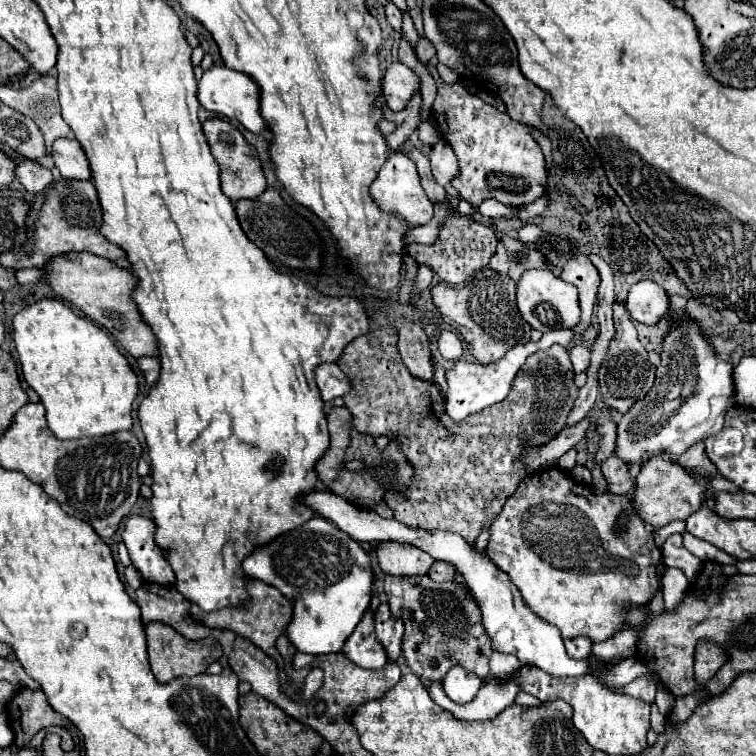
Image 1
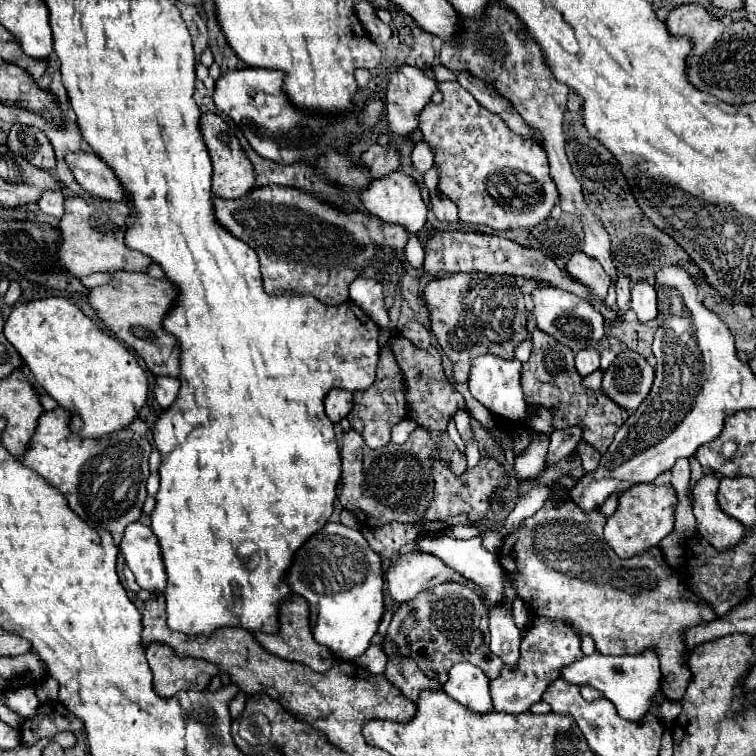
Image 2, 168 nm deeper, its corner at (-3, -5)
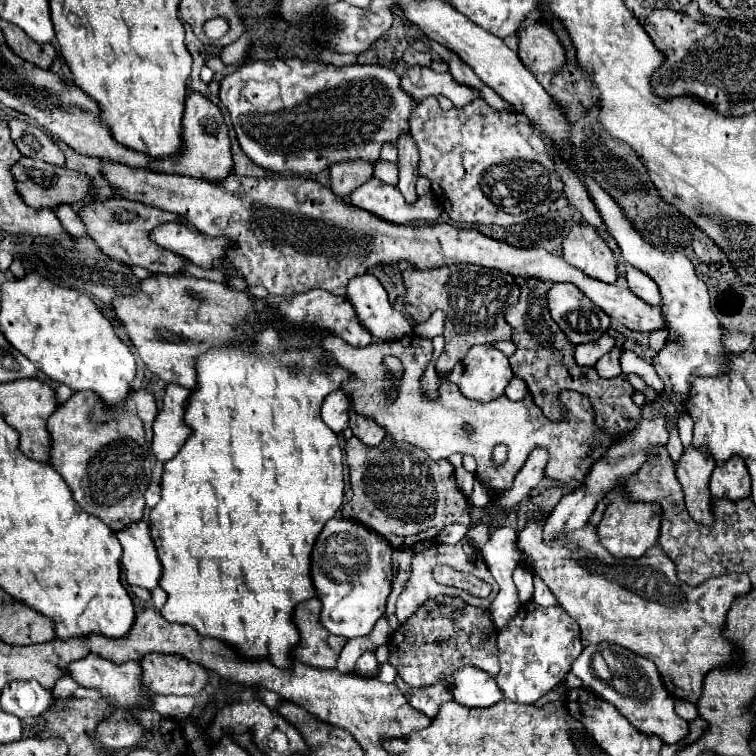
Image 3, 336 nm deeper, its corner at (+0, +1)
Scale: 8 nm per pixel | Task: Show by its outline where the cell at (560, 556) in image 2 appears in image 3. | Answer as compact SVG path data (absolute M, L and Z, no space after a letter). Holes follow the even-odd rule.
M537 520L517 532L521 564L531 568L579 622L583 646L611 642L645 656L657 664L669 696L697 702L705 674L735 658L721 630L731 602L751 590L749 576L723 574L691 588L675 576L675 564L659 544L639 558L615 558L599 542L595 524L569 532L557 544L543 542L543 526L545 520Z

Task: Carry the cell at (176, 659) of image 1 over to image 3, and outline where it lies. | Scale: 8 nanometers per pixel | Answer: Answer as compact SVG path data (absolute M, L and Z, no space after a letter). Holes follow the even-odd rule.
M145 654L141 660L143 684L155 694L197 694L207 684L207 670L173 654Z

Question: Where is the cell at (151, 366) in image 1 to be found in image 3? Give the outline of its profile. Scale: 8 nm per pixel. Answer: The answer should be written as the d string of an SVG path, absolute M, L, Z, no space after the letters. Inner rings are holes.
M167 384L163 398L163 412L157 416L157 424L153 424L153 454L159 462L167 462L173 458L183 442L189 436L189 428L183 424L185 398L191 390L181 388L179 384Z

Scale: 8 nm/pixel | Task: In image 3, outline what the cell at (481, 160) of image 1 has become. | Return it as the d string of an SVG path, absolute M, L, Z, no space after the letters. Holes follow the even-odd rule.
M429 96L409 118L419 148L419 174L431 180L431 190L443 210L459 224L513 226L541 216L563 194L563 182L549 158L539 132L515 112L493 110L481 98L463 108L441 110Z

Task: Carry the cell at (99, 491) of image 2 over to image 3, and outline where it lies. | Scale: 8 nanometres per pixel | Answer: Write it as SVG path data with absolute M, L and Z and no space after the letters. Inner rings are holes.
M139 390L131 392L123 408L113 408L111 412L103 408L101 400L93 392L75 392L65 404L61 404L47 420L47 428L51 434L51 448L47 462L65 478L67 486L73 492L73 500L89 514L101 518L113 532L119 532L131 522L143 518L145 500L143 492L151 482L151 470L155 464L155 456L151 452L151 436L153 436L153 420L157 418L157 404L151 392Z

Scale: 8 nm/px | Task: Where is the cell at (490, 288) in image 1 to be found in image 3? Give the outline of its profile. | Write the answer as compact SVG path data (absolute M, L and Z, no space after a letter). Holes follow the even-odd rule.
M457 264L435 270L403 272L403 284L407 288L405 308L417 324L427 322L435 310L445 312L445 350L437 358L435 366L439 374L449 374L453 366L463 360L471 346L511 340L513 336L513 328L509 328L505 320L505 308L517 302L519 286L515 284L515 278L507 272L481 268L475 264Z

